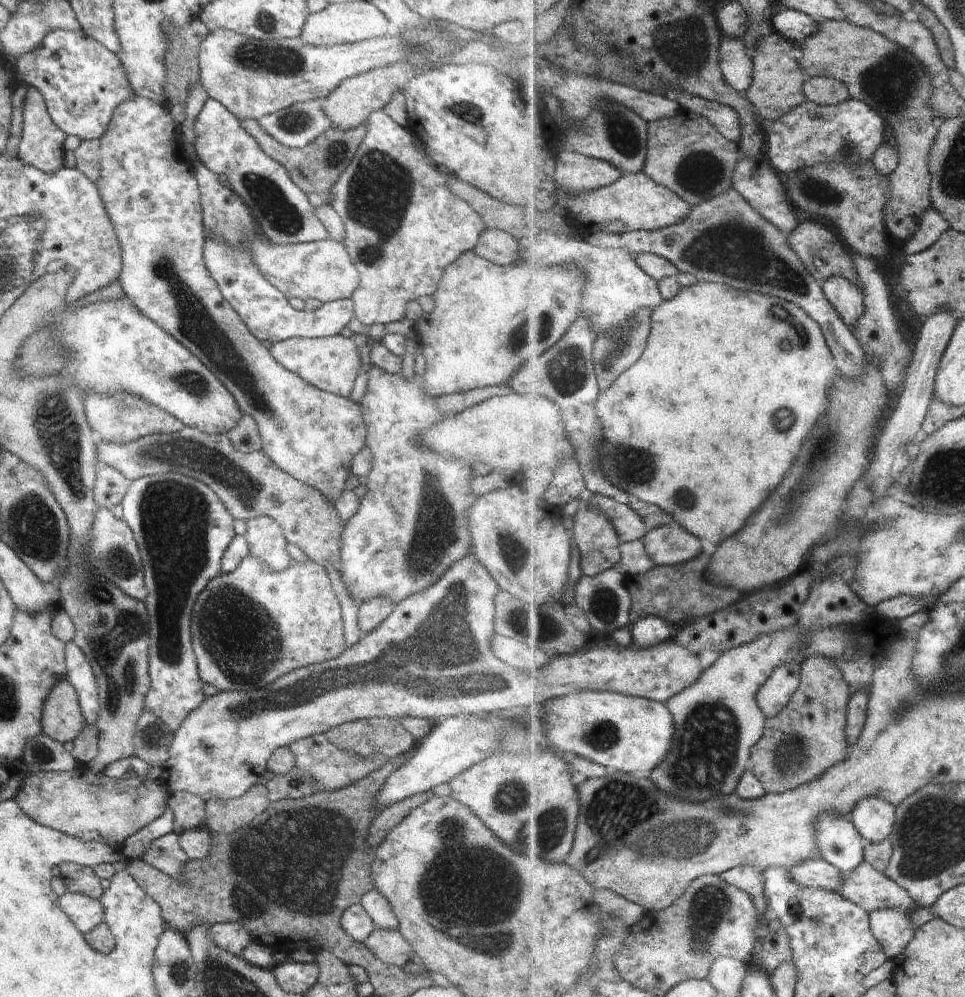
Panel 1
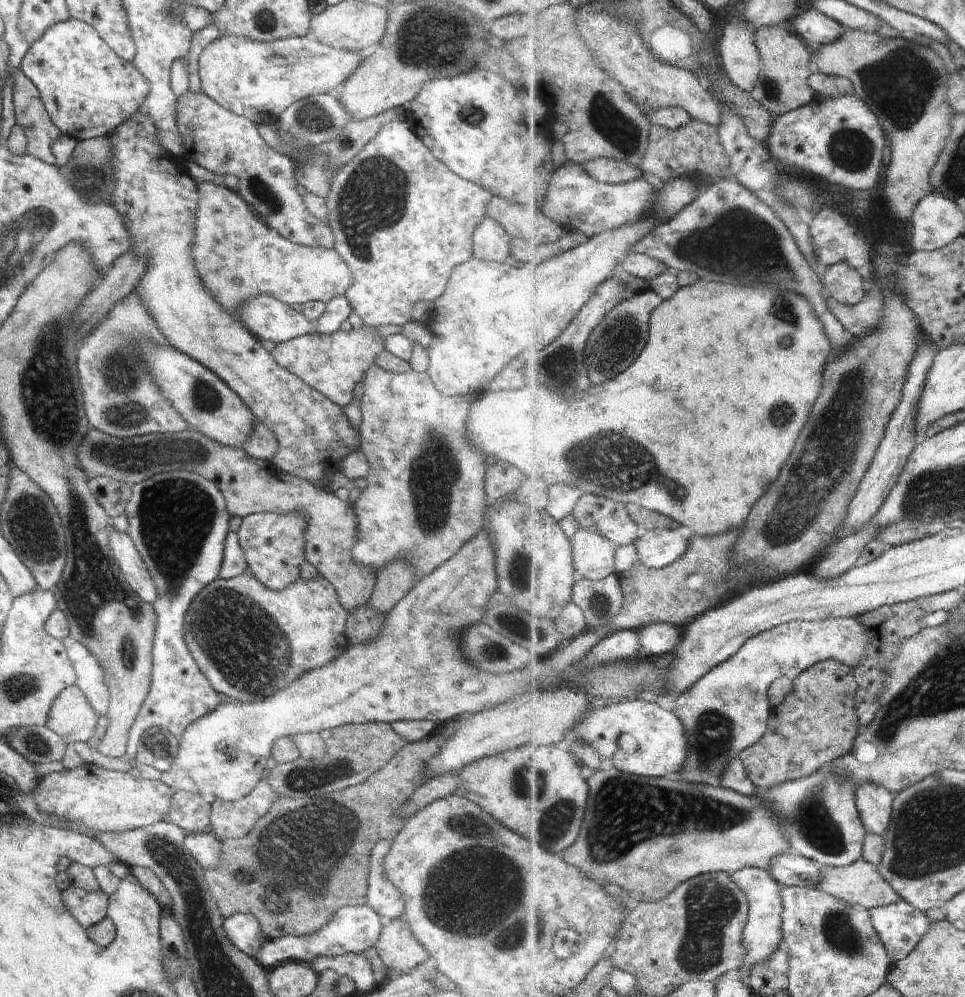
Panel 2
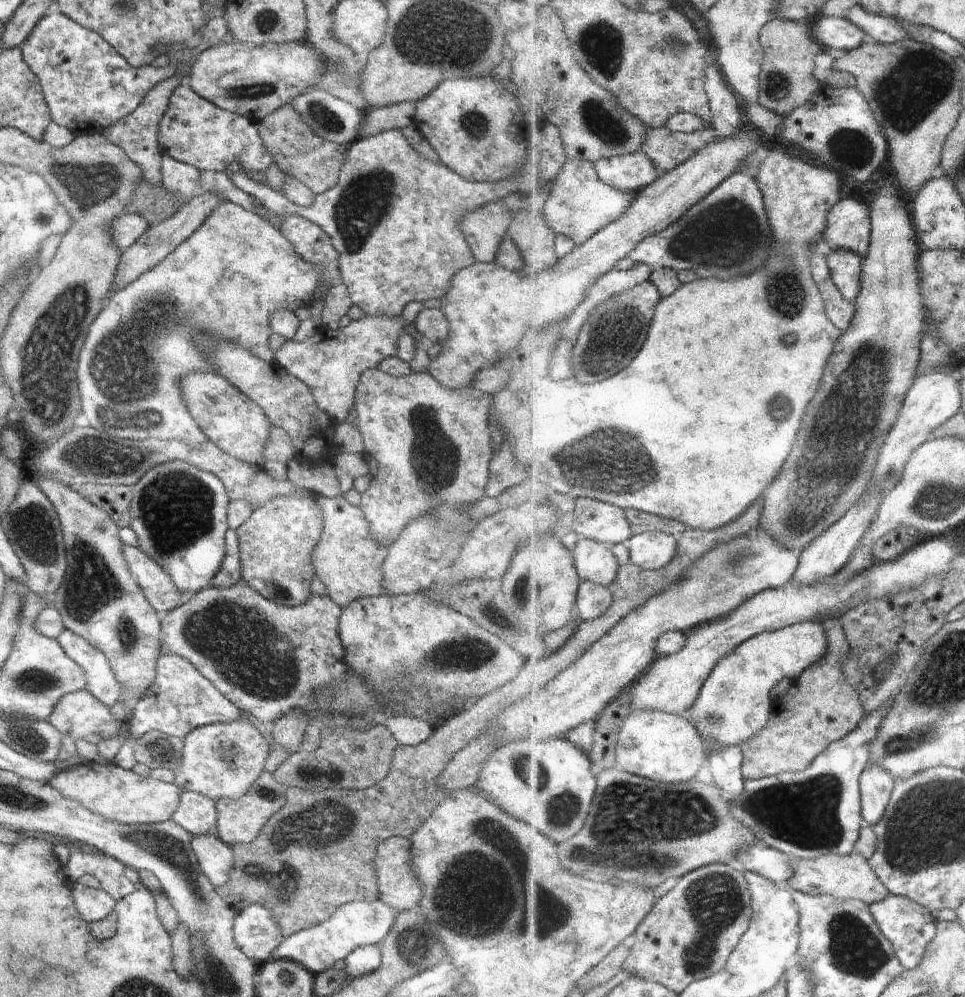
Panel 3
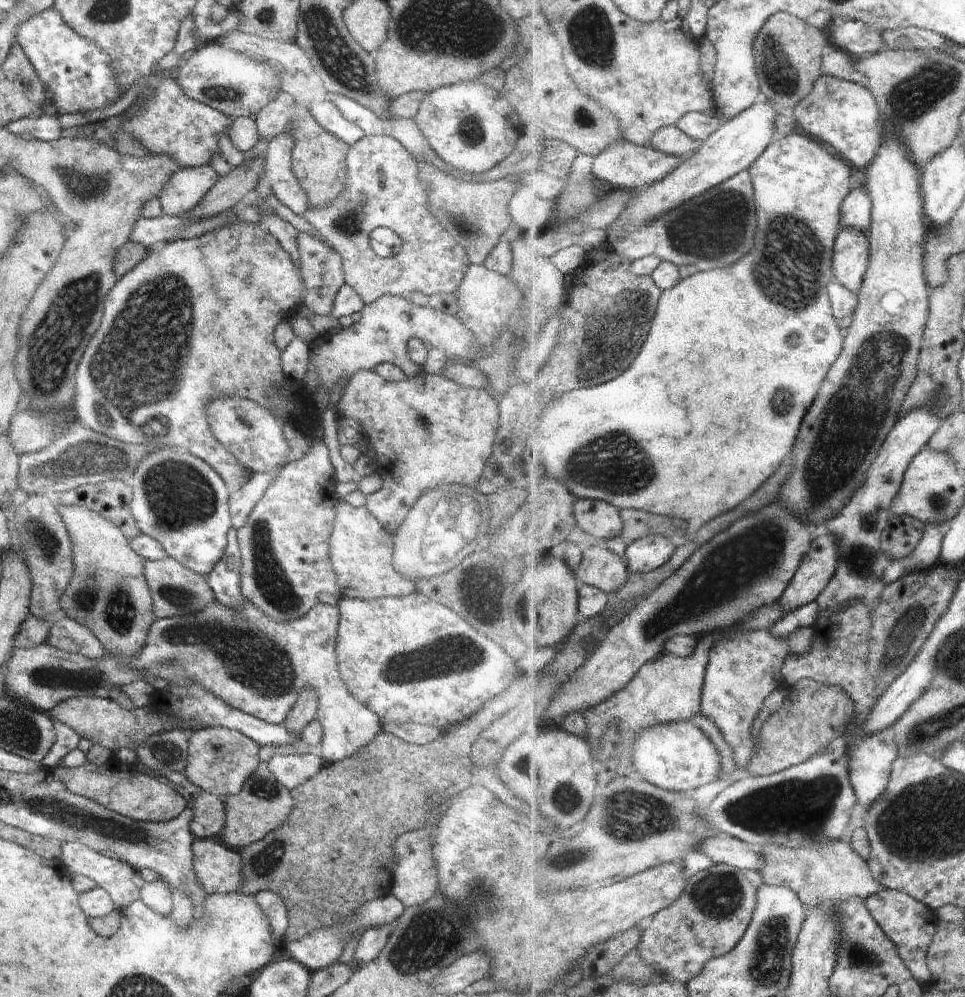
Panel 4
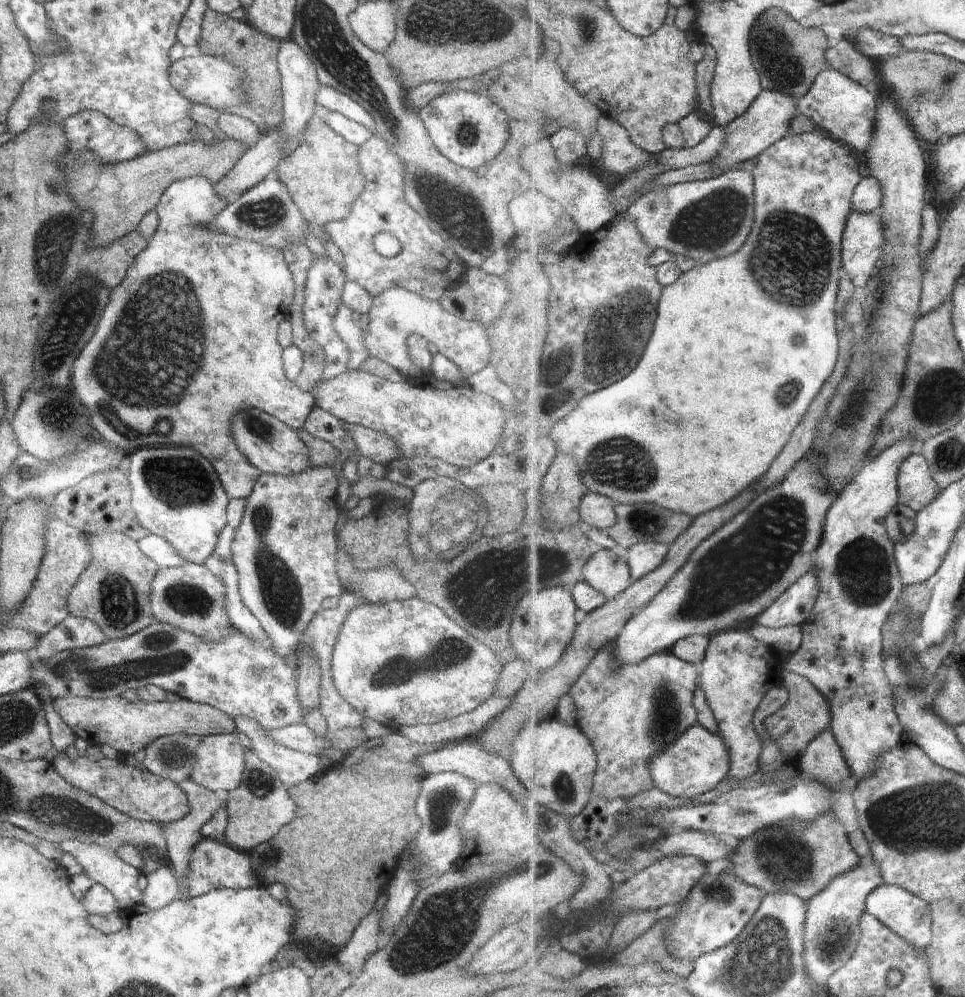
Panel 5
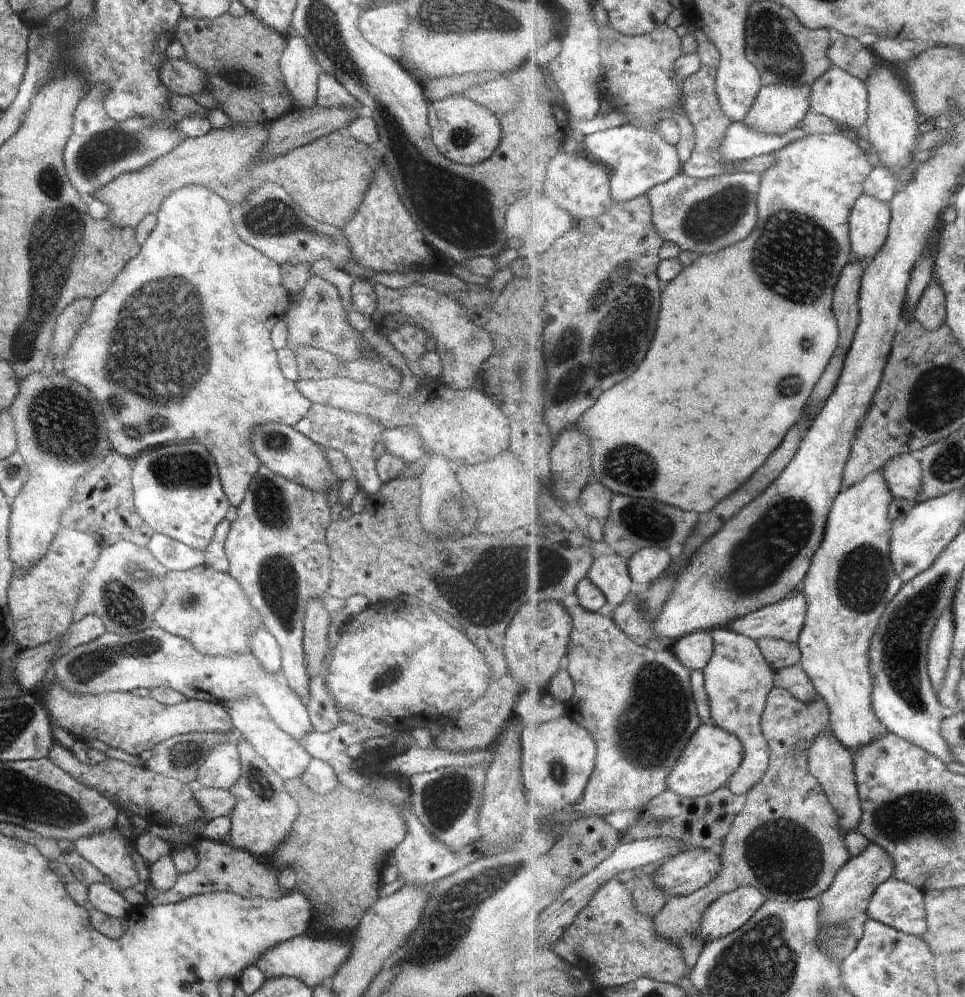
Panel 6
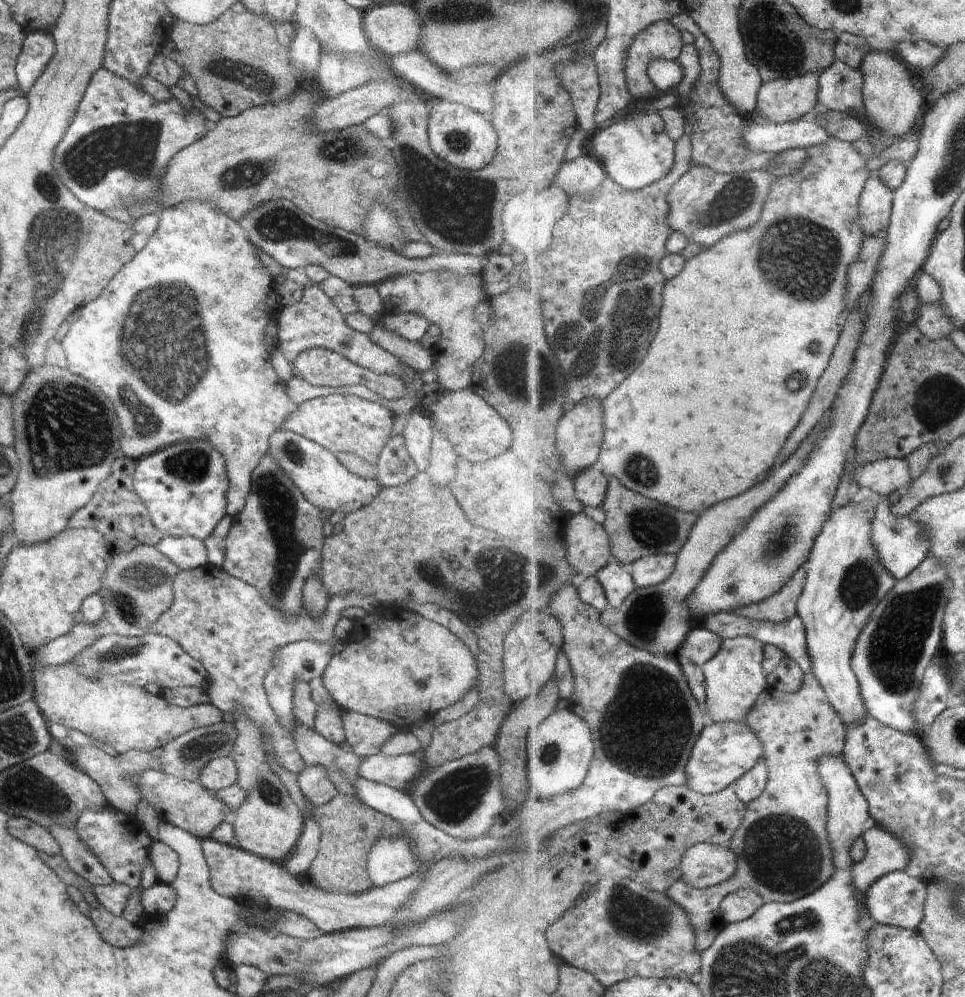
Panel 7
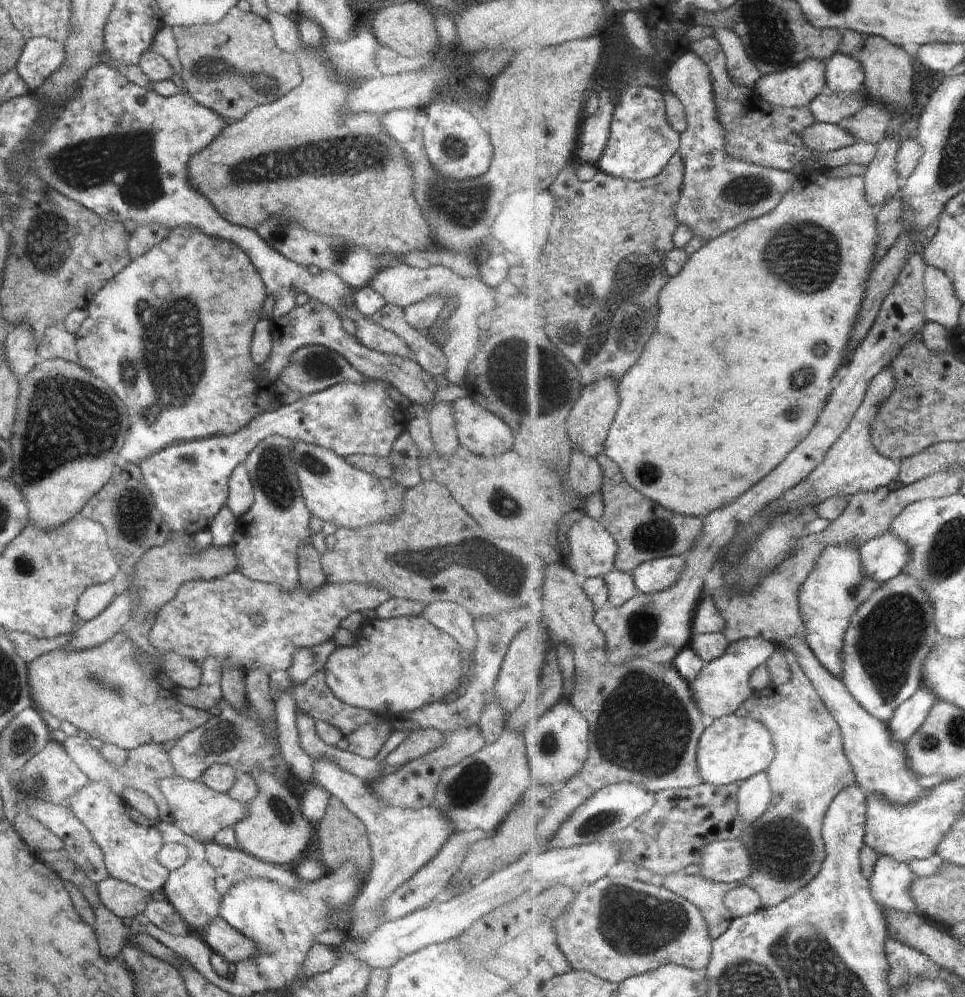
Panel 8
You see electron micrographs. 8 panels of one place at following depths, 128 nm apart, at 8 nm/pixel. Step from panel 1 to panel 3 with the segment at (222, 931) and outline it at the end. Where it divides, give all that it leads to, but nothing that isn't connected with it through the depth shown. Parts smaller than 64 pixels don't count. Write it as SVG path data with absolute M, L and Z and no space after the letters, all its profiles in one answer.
M256 902L235 911L232 919L236 946L259 965L266 963L272 951L284 940L272 912L274 910L270 910L264 902Z

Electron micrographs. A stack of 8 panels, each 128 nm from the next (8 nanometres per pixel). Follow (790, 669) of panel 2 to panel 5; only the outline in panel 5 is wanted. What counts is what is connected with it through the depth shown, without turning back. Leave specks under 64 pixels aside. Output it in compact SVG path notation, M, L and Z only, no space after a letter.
M750 626L717 633L710 638L706 661L700 670L701 688L714 710L720 736L732 751L733 778L748 778L761 769L764 742L757 732L756 715L770 690L783 683L784 667L776 662L776 651L755 638Z

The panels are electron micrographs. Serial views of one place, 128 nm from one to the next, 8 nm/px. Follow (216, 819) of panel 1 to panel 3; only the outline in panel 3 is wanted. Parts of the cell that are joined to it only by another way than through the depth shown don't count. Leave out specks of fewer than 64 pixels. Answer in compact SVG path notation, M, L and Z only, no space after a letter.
M264 770L260 773L256 782L250 786L248 792L238 800L221 798L215 801L215 804L218 812L218 837L227 845L233 846L240 843L248 844L249 842L254 842L260 836L264 824L270 820L270 816L286 804L286 798L284 798L282 784L276 782L276 778L272 776L272 773Z

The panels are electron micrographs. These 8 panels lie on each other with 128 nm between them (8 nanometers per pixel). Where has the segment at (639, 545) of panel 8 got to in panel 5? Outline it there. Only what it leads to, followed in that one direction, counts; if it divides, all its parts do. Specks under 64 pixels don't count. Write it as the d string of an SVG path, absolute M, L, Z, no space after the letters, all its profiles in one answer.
M618 504L618 525L608 531L608 535L620 544L620 550L625 552L640 542L660 542L673 544L678 541L695 522L688 514L676 514L656 504L640 504L640 506L624 506Z

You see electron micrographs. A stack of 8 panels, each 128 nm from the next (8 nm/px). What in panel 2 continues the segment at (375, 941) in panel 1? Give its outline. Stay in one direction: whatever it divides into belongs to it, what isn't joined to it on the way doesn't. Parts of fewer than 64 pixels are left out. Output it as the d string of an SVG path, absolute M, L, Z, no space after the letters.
M403 917L385 921L373 947L393 975L410 973L430 958Z

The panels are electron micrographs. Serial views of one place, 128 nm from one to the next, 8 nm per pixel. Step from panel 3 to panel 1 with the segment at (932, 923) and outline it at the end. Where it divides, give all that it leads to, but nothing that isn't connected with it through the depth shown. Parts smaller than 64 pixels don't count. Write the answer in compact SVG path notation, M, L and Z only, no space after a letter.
M886 909L871 913L871 926L877 939L885 947L890 960L898 958L916 938L917 929L912 923L912 911Z

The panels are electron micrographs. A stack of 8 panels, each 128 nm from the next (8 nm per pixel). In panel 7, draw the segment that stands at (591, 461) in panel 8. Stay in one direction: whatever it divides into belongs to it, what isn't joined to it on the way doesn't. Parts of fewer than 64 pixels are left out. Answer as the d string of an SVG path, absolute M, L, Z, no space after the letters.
M599 465L586 468L584 472L575 475L578 500L592 508L603 507L610 490L610 482Z

